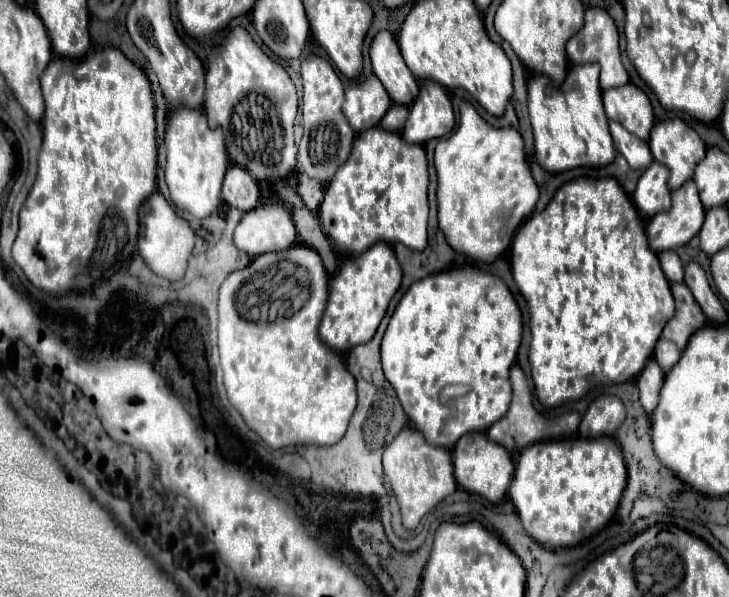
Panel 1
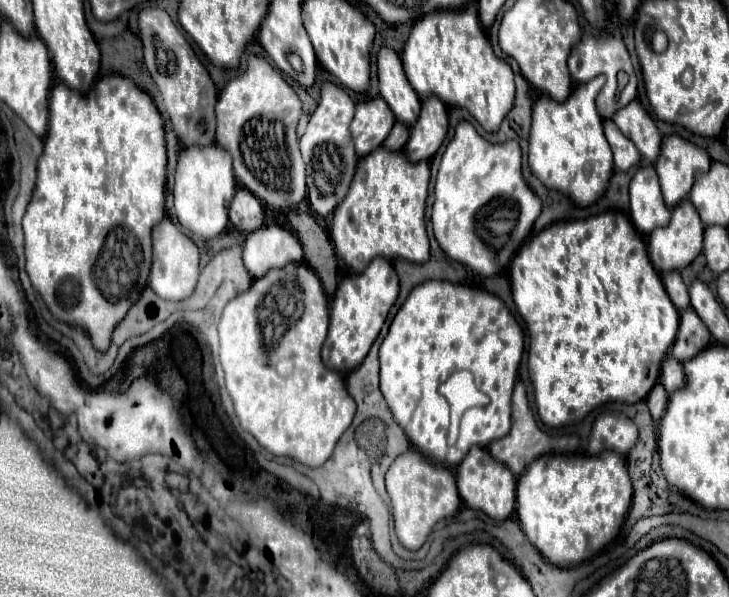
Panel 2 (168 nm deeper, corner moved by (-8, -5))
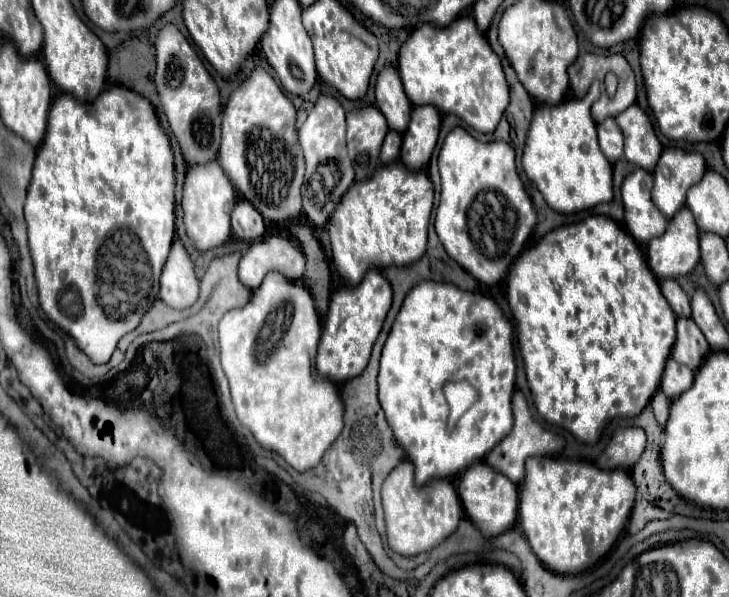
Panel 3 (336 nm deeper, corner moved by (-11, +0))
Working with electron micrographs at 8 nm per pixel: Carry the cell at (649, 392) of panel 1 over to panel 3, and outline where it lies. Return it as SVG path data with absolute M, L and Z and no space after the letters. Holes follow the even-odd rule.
M658 391L656 395L654 395L654 399L652 399L652 409L654 409L654 417L656 417L656 421L664 427L666 425L666 421L668 421L668 409L670 409L670 399L662 393L662 391Z

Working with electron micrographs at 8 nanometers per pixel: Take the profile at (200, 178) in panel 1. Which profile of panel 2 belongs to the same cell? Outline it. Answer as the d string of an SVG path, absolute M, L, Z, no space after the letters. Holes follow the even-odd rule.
M219 144L209 146L191 146L183 148L177 158L177 170L175 170L175 212L177 220L183 228L207 238L213 238L221 234L227 224L227 212L229 202L233 198L233 192L237 190L237 180L233 176L233 166L229 160L229 152L221 148Z

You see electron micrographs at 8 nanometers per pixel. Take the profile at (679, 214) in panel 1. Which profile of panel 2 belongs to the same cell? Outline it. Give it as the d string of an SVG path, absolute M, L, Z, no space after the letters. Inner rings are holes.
M691 200L679 202L673 208L671 222L667 226L655 228L649 236L649 258L651 258L653 266L659 272L667 272L667 270L681 270L687 264L691 264L703 248L703 232L705 232L705 226L703 226L701 218L697 216L697 210L693 208L693 202Z

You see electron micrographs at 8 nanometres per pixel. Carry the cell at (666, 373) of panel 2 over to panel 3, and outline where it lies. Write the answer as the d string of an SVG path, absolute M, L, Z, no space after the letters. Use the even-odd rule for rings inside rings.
M668 359L660 389L664 391L664 395L668 395L668 399L676 399L692 385L692 379L694 379L694 373L688 367L676 363L674 359Z

